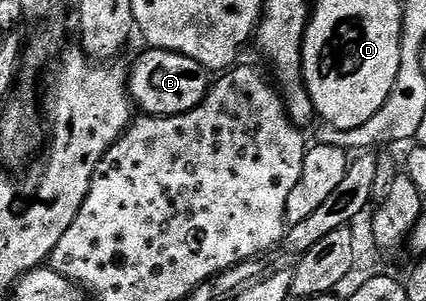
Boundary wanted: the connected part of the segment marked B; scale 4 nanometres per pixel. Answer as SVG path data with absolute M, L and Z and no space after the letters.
M150 48L128 72L130 99L139 113L146 116L180 116L190 112L212 87L211 73L200 62L168 50Z

